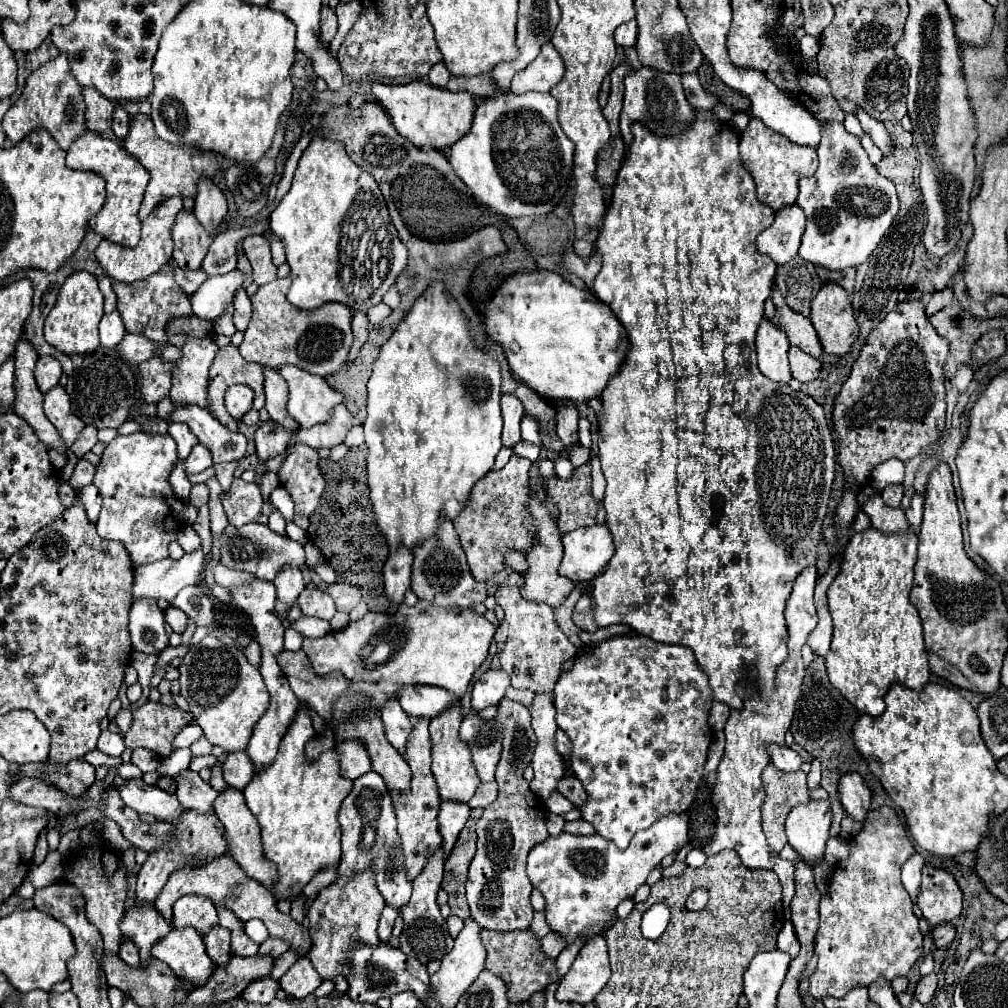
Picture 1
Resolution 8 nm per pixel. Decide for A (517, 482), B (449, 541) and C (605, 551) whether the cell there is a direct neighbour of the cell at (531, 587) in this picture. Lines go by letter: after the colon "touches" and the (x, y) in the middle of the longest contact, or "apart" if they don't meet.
A: touches (531, 522)
B: apart
C: touches (561, 561)

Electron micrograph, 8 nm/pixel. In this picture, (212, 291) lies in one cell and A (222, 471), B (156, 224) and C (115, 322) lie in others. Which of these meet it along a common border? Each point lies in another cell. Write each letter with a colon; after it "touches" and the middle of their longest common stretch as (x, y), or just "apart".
A: apart
B: apart
C: apart

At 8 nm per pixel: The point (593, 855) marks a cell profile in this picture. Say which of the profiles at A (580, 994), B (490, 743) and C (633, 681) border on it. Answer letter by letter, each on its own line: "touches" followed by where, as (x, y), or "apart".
A: touches (593, 935)
B: apart
C: touches (636, 830)

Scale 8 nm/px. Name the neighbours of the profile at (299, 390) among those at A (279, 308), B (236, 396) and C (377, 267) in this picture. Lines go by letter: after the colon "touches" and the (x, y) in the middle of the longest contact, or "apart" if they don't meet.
A: touches (302, 369)
B: apart
C: apart

